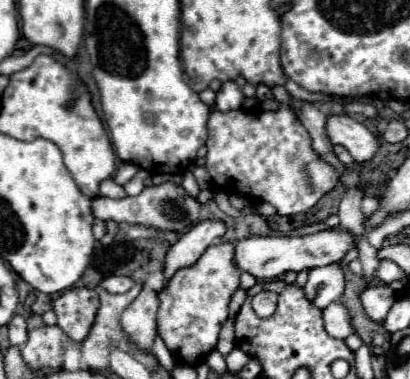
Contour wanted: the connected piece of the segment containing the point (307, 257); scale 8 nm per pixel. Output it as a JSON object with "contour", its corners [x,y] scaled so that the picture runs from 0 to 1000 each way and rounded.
{"contour":[[[783,607],[759,623],[617,623],[573,644],[573,697],[588,718],[607,718],[627,739],[671,739],[700,718],[734,718],[773,702],[827,691],[861,654],[861,628],[837,607]]]}

